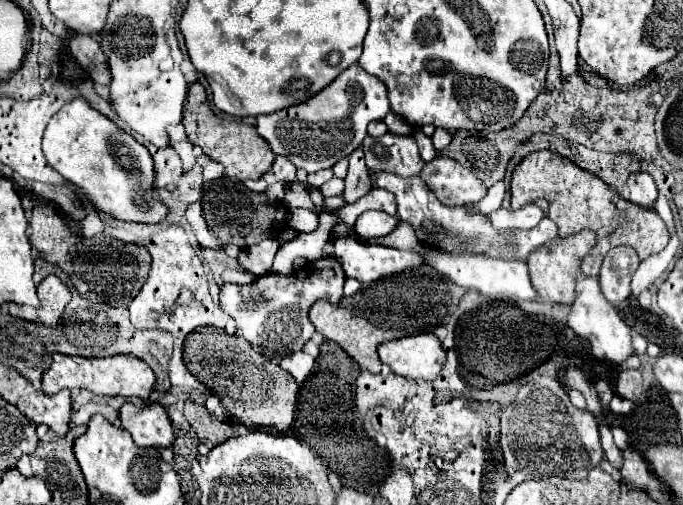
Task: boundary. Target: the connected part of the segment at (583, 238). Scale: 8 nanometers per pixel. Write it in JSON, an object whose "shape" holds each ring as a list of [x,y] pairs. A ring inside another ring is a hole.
{"shape":[[[581,230],[579,234],[573,234],[569,238],[557,238],[551,240],[545,248],[539,248],[537,252],[531,252],[527,258],[529,274],[531,274],[531,284],[539,298],[543,300],[553,300],[553,302],[563,302],[563,304],[573,304],[575,302],[575,284],[581,274],[581,262],[583,258],[593,250],[595,246],[595,232],[593,230]]]}

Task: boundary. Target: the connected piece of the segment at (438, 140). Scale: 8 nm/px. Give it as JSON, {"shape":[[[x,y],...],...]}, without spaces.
{"shape":[[[437,128],[431,140],[433,140],[435,150],[437,150],[437,152],[441,152],[443,148],[447,148],[447,146],[449,146],[449,142],[451,142],[451,134],[449,134],[447,130],[443,130],[443,128]]]}

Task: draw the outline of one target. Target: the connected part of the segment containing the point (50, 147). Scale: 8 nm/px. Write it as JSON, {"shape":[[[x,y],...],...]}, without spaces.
{"shape":[[[81,96],[51,116],[43,134],[43,154],[79,190],[79,202],[91,204],[95,212],[109,214],[115,220],[143,224],[159,224],[169,214],[169,208],[153,196],[155,166],[149,150]]]}

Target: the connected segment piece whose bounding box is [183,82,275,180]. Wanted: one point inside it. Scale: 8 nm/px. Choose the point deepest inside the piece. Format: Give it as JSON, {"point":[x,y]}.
{"point":[243,153]}

